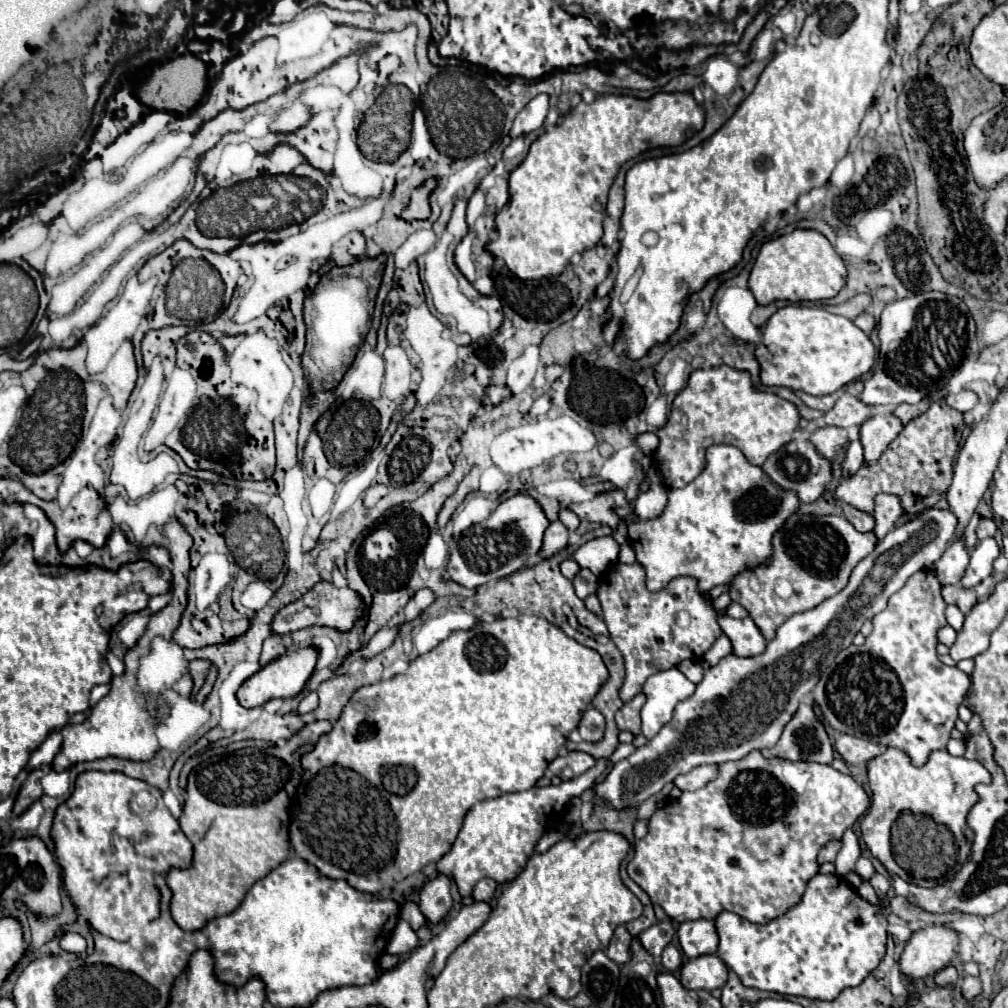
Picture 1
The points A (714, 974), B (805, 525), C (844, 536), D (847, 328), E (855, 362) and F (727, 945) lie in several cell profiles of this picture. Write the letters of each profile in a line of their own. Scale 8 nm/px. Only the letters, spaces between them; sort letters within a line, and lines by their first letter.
A
B C
D E
F

